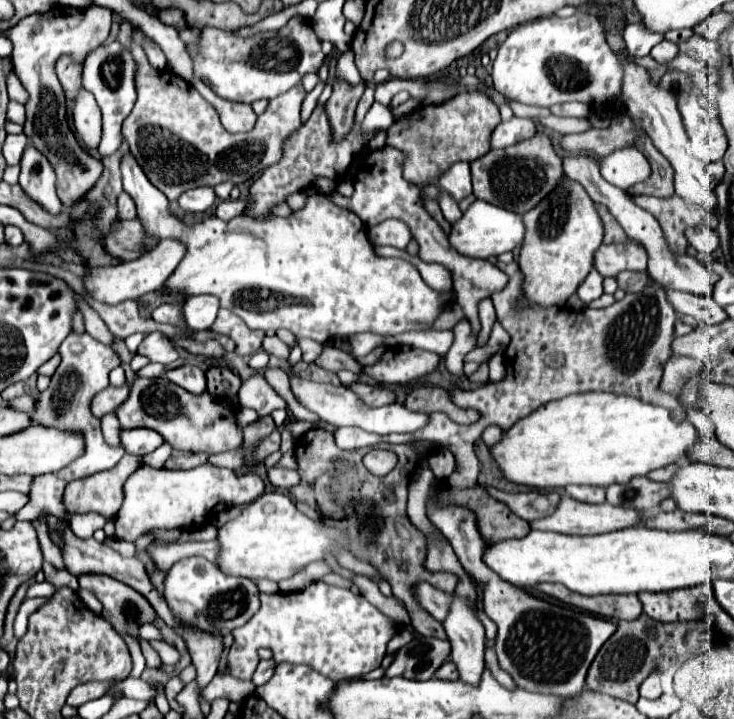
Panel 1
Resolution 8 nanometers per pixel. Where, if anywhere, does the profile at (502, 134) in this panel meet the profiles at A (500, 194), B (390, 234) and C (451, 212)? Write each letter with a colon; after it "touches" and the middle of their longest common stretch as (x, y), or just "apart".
A: touches (517, 142)
B: apart
C: apart

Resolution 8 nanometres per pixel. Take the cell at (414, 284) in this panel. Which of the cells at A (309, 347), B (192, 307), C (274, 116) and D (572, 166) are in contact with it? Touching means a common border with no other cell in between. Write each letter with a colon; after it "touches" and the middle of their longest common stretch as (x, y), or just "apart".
A: touches (314, 340)
B: touches (208, 294)
C: touches (148, 178)
D: apart

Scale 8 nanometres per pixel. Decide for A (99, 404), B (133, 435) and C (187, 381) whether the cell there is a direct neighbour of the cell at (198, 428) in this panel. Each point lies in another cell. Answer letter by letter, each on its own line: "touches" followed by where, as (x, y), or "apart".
A: touches (125, 400)
B: touches (146, 428)
C: touches (182, 387)

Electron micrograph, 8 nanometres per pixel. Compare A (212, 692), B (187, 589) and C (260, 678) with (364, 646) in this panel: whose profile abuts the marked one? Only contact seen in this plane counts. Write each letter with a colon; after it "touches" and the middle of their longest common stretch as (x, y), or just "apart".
A: touches (239, 678)
B: touches (251, 616)
C: touches (254, 670)

